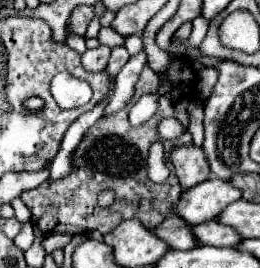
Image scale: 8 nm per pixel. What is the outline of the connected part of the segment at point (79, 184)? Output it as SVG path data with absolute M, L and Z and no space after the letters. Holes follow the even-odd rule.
M173 94L159 96L159 110L149 122L145 122L139 128L133 128L127 120L129 106L117 114L99 118L99 122L87 130L79 148L75 150L73 172L67 178L55 180L55 182L47 180L41 186L21 194L21 200L27 204L27 208L33 214L33 224L37 224L45 234L57 234L57 232L83 234L93 230L107 234L123 220L129 220L129 218L139 218L147 228L153 230L169 214L173 214L181 194L177 176L171 172L165 184L153 184L145 172L145 158L149 152L149 146L161 140L157 134L159 120L163 120L165 116L175 116L183 122L183 126L189 126L187 102L193 96L179 96L179 110L175 108L171 96ZM105 188L111 188L115 192L115 204L109 210L103 210L97 206L97 196Z

